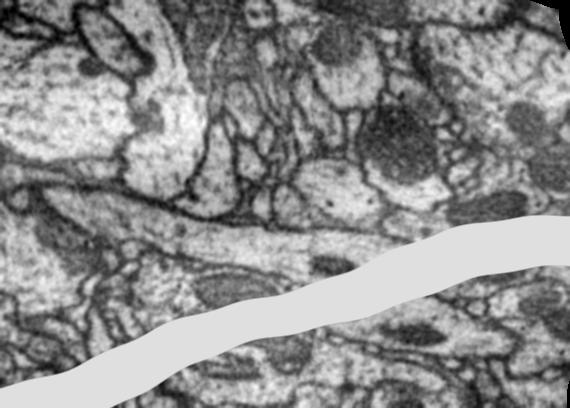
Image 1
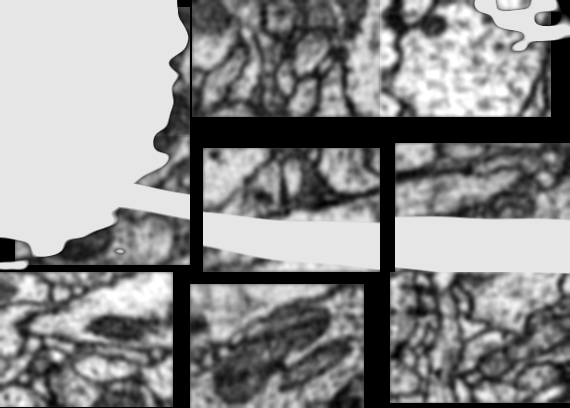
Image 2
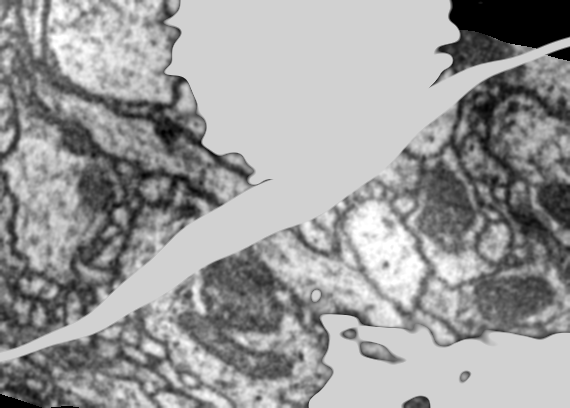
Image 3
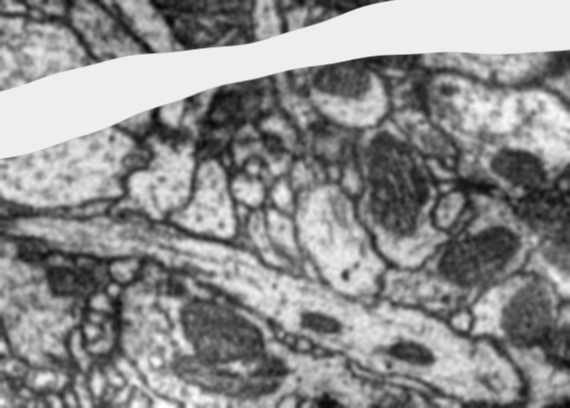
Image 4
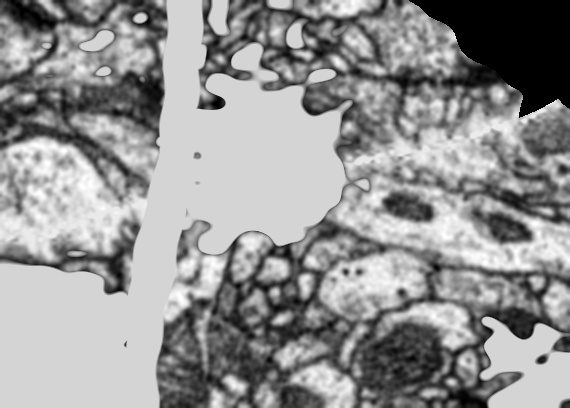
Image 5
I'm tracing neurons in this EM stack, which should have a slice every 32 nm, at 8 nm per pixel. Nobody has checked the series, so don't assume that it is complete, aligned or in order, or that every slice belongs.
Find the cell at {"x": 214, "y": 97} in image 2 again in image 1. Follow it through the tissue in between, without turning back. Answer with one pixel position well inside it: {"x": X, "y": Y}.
{"x": 324, "y": 120}

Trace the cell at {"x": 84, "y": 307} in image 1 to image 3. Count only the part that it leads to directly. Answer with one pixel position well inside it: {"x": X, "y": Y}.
{"x": 88, "y": 277}

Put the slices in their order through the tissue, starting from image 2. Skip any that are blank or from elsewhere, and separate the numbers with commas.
2, 1, 5, 4, 3

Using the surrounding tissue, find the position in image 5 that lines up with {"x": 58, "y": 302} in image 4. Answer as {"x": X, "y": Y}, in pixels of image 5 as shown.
{"x": 138, "y": 69}

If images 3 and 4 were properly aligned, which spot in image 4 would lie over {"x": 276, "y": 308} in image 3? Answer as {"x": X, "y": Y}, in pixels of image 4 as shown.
{"x": 254, "y": 332}

